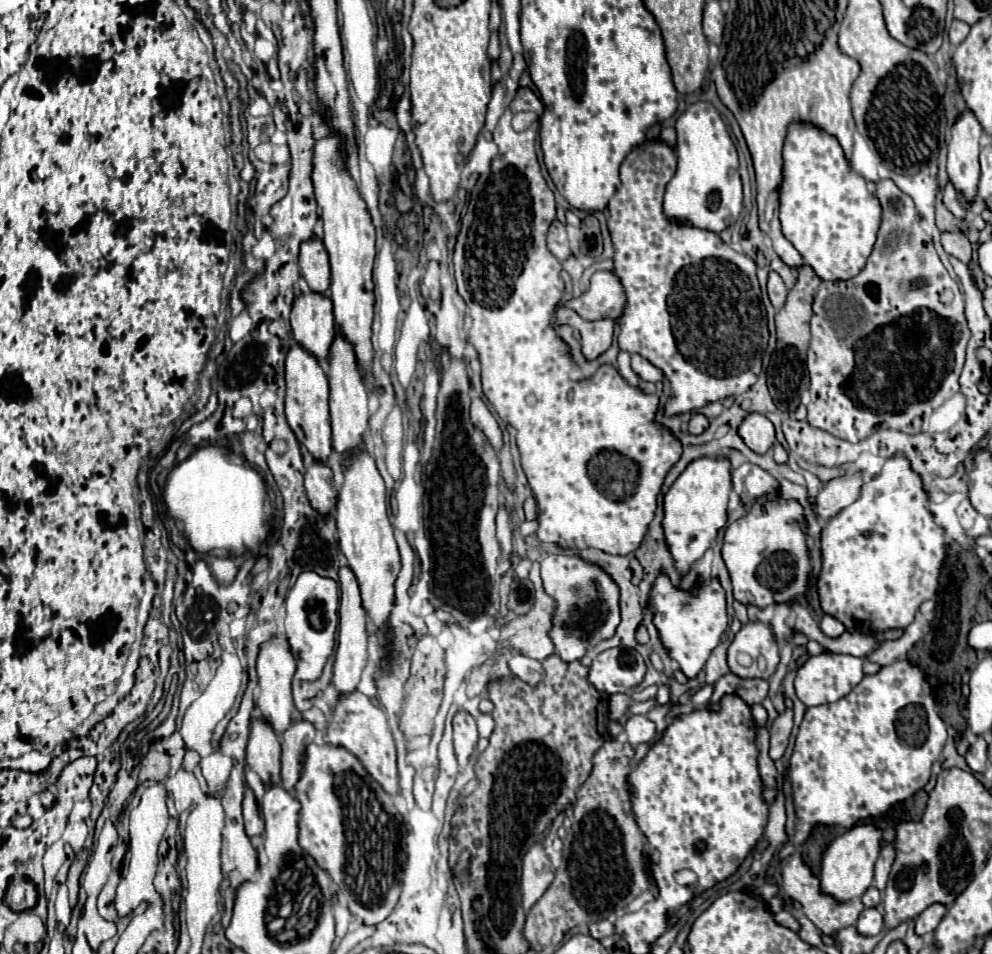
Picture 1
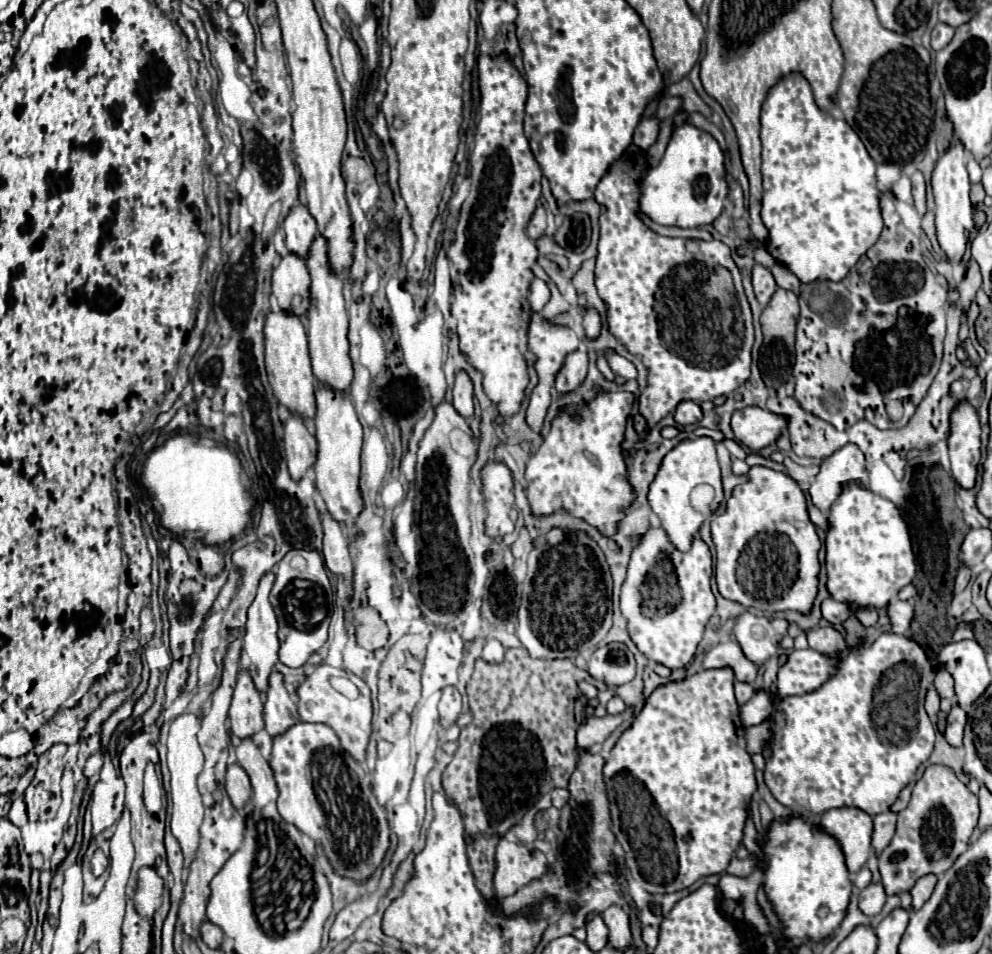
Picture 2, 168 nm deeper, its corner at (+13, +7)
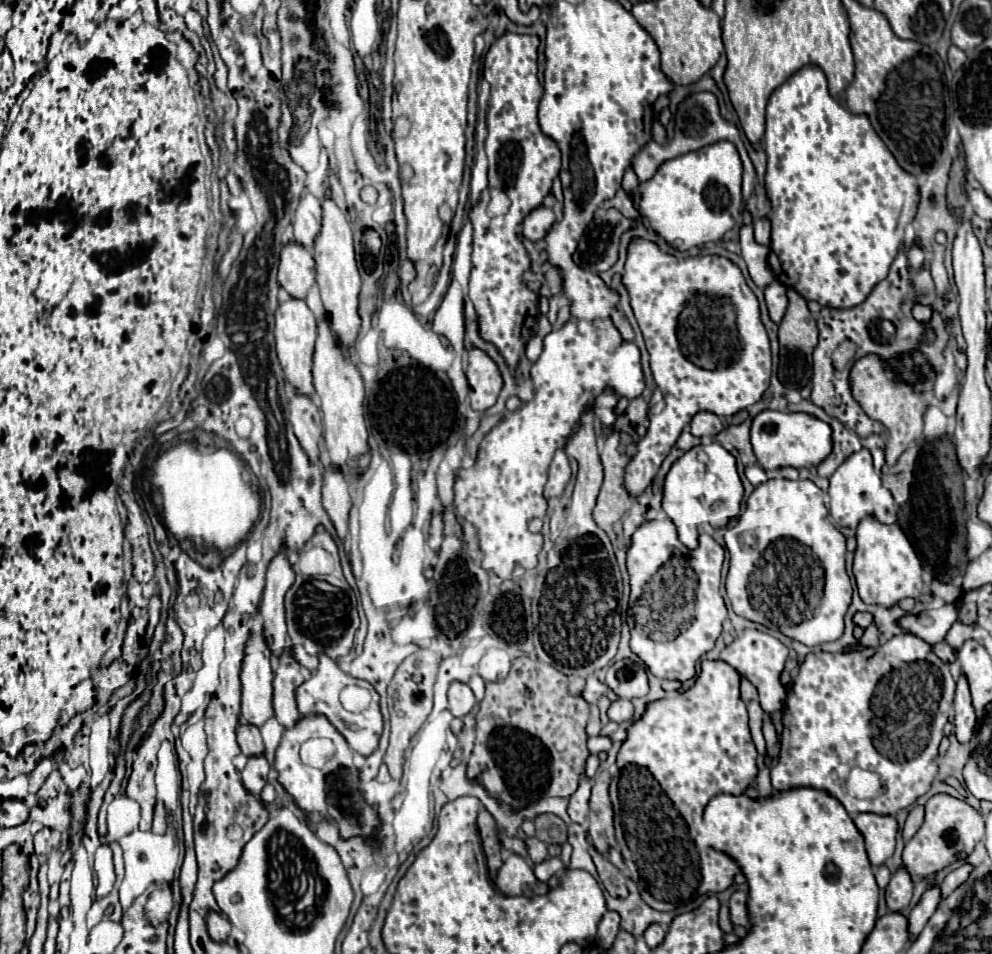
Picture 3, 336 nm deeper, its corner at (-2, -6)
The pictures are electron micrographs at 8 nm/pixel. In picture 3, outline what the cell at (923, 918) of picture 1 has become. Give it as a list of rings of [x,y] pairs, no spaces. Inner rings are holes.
[[[963,863],[959,869],[955,869],[955,871],[951,871],[943,881],[941,881],[941,885],[939,885],[939,891],[941,891],[941,899],[945,899],[945,897],[949,897],[965,879],[967,879],[967,875],[971,873],[971,865],[967,865],[967,863]]]

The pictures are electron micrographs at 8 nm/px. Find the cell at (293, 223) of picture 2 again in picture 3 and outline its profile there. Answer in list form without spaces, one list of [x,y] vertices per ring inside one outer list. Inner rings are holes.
[[[313,195],[303,197],[295,211],[295,223],[293,223],[295,243],[299,243],[305,249],[313,249],[315,239],[321,231],[321,219],[323,219],[321,201],[315,199]]]

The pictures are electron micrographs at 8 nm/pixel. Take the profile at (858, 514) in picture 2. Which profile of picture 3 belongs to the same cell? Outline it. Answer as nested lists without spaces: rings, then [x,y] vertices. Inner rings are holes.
[[[871,515],[857,525],[853,575],[855,575],[859,597],[867,605],[881,605],[889,609],[895,607],[905,597],[919,599],[923,595],[923,577],[921,577],[923,569],[913,545],[909,543],[909,539],[905,537],[905,533],[897,523],[885,525]]]

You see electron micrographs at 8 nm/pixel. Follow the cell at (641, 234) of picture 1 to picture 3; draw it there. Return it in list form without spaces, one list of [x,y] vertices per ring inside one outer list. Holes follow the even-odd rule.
[[[633,237],[627,247],[625,271],[621,283],[629,293],[629,303],[649,351],[651,373],[657,383],[649,403],[649,429],[637,443],[637,455],[627,465],[625,485],[631,495],[639,495],[653,481],[659,465],[669,455],[679,433],[697,411],[709,411],[719,417],[731,417],[737,411],[757,403],[769,387],[771,351],[765,325],[759,317],[759,301],[747,285],[741,269],[723,255],[675,257],[649,239]]]

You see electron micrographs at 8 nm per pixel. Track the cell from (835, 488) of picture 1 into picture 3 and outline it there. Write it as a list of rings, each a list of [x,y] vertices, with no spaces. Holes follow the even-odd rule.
[[[861,449],[859,453],[853,453],[831,477],[831,485],[829,485],[829,513],[833,517],[833,521],[841,527],[849,527],[855,529],[857,523],[867,517],[873,515],[875,519],[879,519],[881,523],[895,523],[897,521],[897,505],[889,493],[889,489],[883,487],[881,477],[875,473],[873,469],[873,461],[871,461],[871,453],[867,449]]]

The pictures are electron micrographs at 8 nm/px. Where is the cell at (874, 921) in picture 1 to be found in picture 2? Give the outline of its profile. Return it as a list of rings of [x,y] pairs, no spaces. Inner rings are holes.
[[[870,882],[864,890],[860,890],[860,910],[866,916],[876,916],[882,910],[886,898],[888,898],[888,894],[886,894],[882,882]]]

